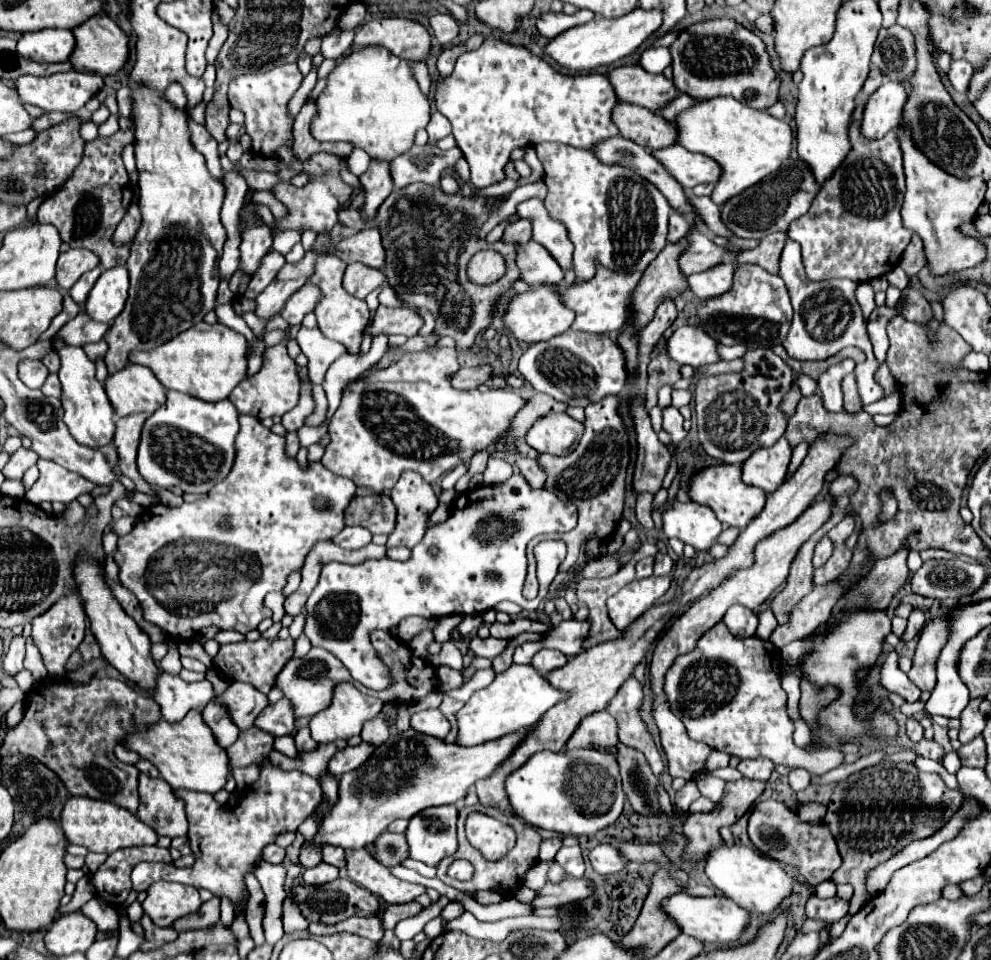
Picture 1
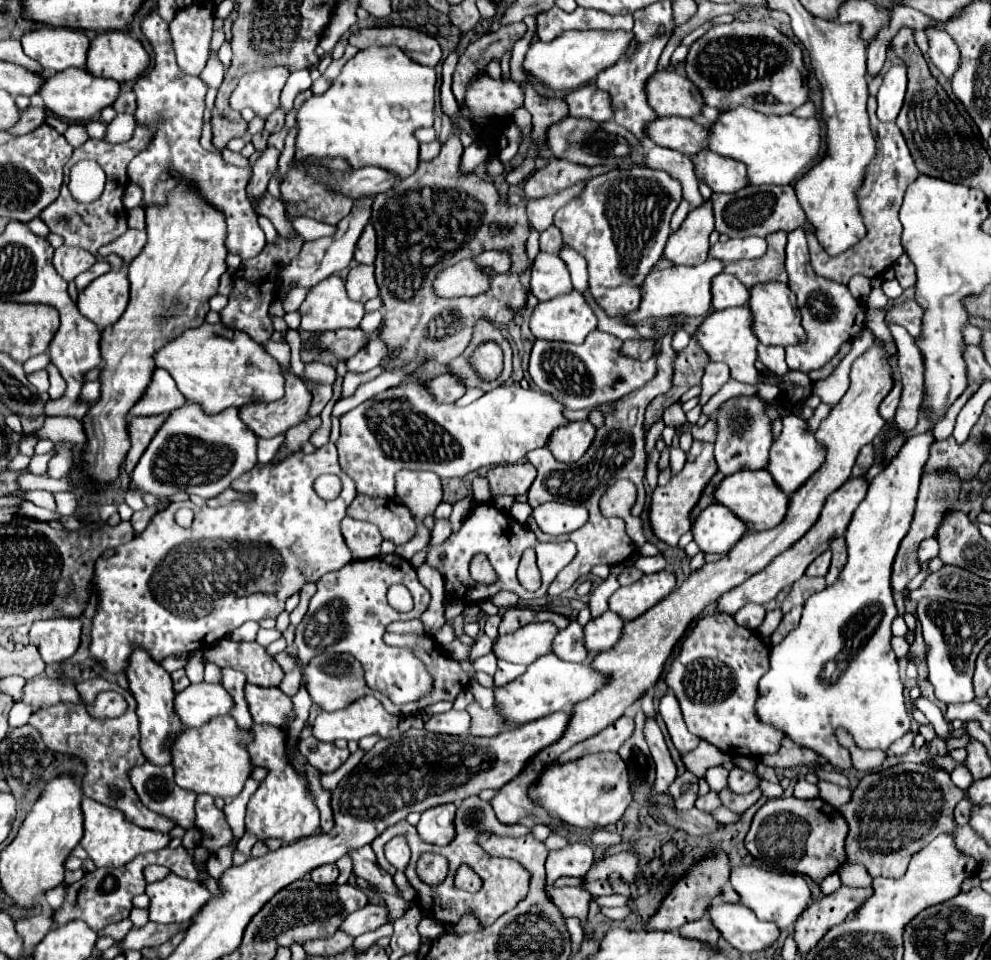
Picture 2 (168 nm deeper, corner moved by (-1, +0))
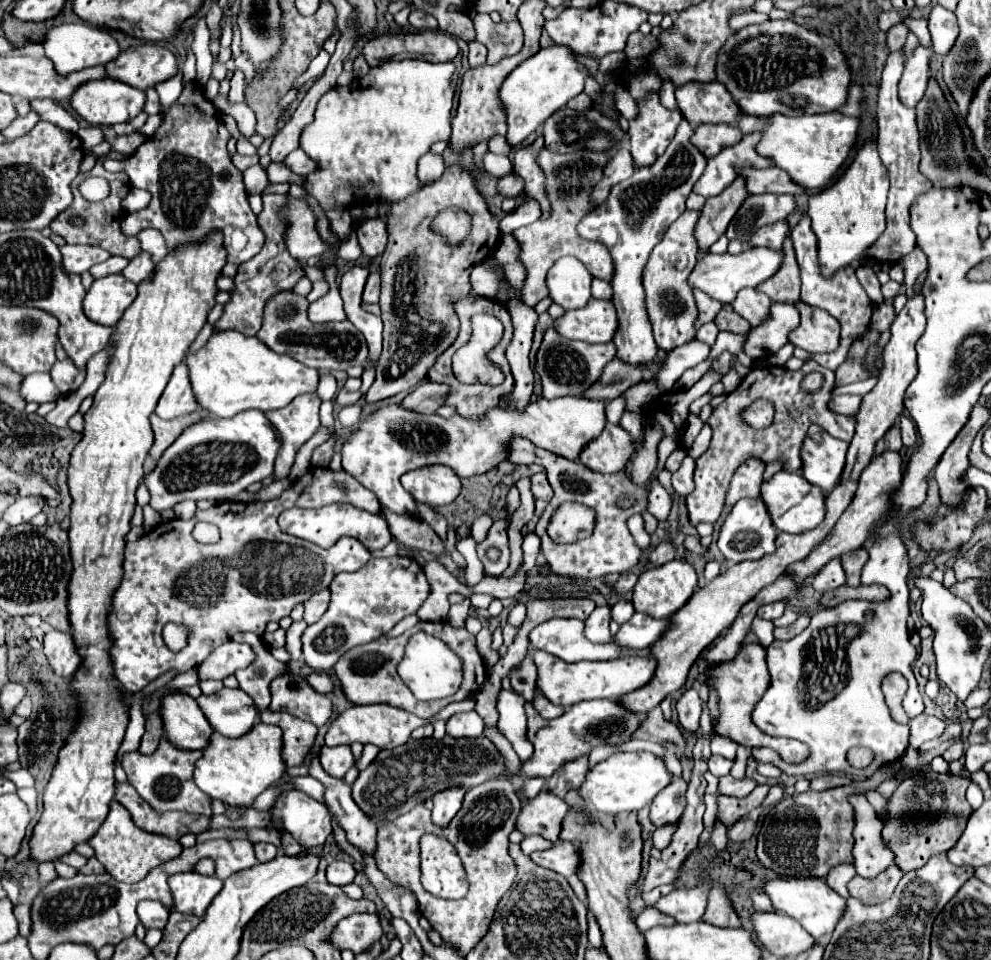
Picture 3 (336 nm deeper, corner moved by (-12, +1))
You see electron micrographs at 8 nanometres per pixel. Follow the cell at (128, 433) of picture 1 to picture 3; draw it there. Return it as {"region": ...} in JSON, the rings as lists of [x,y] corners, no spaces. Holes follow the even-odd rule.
{"region":[[[197,410],[189,416],[181,416],[181,418],[173,418],[173,420],[161,420],[153,414],[151,426],[153,426],[153,432],[155,432],[155,444],[151,448],[151,460],[157,462],[161,458],[161,454],[181,436],[181,432],[185,428],[189,428],[191,424],[197,424],[203,418],[209,418],[207,410]]]}

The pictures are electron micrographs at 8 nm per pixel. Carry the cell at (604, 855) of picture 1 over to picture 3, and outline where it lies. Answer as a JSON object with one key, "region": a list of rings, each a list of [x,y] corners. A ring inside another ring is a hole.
{"region":[[[559,842],[555,846],[551,846],[549,850],[541,850],[541,852],[531,852],[529,858],[533,858],[535,864],[553,870],[561,876],[573,876],[577,870],[577,846],[573,846],[571,842]]]}

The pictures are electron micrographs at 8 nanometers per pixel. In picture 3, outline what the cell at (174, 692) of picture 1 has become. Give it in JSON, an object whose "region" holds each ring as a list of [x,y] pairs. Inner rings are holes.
{"region":[[[223,688],[213,696],[199,696],[197,702],[205,716],[209,716],[211,726],[223,736],[239,738],[247,734],[259,718],[255,702],[243,690]]]}

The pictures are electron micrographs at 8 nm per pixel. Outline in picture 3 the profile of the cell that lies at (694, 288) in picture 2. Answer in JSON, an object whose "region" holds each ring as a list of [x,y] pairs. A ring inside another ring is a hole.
{"region":[[[747,246],[739,254],[729,254],[729,252],[707,254],[697,262],[693,274],[689,276],[689,284],[693,288],[703,290],[713,300],[719,300],[721,304],[727,304],[727,302],[735,300],[739,290],[755,288],[761,282],[769,280],[779,270],[781,262],[783,262],[783,250],[771,250],[771,248],[763,248],[763,246]]]}

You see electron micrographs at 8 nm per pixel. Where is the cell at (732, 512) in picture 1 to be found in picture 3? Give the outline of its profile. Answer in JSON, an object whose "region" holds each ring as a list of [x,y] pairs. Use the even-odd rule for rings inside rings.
{"region":[[[781,470],[769,482],[763,482],[761,498],[769,506],[769,514],[773,518],[773,524],[781,532],[791,532],[791,534],[809,532],[809,530],[817,528],[825,520],[825,512],[827,512],[825,500],[827,500],[827,494],[819,486],[809,484],[797,472]]]}

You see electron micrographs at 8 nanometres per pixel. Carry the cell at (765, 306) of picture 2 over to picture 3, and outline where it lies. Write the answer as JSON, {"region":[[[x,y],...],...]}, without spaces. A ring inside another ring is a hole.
{"region":[[[803,302],[795,304],[801,310],[801,326],[789,334],[789,340],[811,354],[833,352],[839,346],[839,322],[823,310]]]}

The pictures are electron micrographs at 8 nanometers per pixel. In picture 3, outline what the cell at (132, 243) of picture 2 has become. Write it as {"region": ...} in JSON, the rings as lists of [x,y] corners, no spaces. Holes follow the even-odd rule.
{"region":[[[141,252],[139,258],[133,258],[129,266],[123,270],[123,276],[135,284],[151,280],[155,274],[155,264],[151,262],[151,256],[147,252]]]}

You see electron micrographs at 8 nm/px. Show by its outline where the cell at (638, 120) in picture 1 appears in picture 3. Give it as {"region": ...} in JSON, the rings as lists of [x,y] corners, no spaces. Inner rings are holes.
{"region":[[[701,124],[695,128],[693,144],[705,154],[705,158],[717,156],[725,146],[733,146],[741,142],[743,132],[731,124]]]}

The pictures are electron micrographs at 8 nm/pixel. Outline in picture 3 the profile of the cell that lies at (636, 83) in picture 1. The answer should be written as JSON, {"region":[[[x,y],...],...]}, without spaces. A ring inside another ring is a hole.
{"region":[[[693,82],[689,86],[679,86],[675,90],[675,96],[679,110],[693,126],[733,124],[741,114],[741,108],[733,100],[733,96],[719,82]]]}

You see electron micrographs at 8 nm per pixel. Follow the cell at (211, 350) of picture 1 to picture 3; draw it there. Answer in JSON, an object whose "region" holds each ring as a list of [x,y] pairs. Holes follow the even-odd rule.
{"region":[[[235,330],[213,334],[197,354],[187,356],[185,364],[189,366],[193,394],[199,406],[217,418],[233,418],[249,408],[261,412],[285,408],[295,396],[315,392],[321,378],[319,370],[289,356],[273,354],[273,350],[255,336],[249,338]]]}

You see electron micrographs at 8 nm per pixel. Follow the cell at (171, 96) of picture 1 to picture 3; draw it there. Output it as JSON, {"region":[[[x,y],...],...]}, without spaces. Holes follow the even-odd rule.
{"region":[[[109,152],[107,156],[101,156],[101,158],[97,158],[97,164],[95,164],[95,168],[89,172],[91,176],[103,176],[107,182],[109,182],[109,188],[111,188],[111,192],[109,192],[109,196],[105,198],[105,200],[101,200],[101,202],[87,202],[83,196],[81,196],[81,192],[79,192],[79,182],[81,182],[81,176],[73,182],[73,204],[67,208],[67,210],[63,210],[61,214],[57,214],[57,218],[49,224],[49,228],[55,232],[55,234],[59,234],[61,238],[65,238],[65,242],[67,244],[91,244],[91,246],[99,246],[99,248],[105,248],[105,250],[109,250],[111,254],[115,254],[115,256],[123,256],[123,258],[135,258],[139,252],[141,252],[141,246],[139,246],[139,240],[135,238],[135,236],[125,236],[125,234],[121,234],[121,230],[119,230],[119,224],[121,224],[121,218],[125,216],[125,212],[121,210],[121,198],[125,198],[125,194],[129,192],[129,178],[125,178],[125,172],[117,172],[117,174],[113,174],[113,172],[107,172],[105,168],[103,168],[103,160],[105,158],[113,158],[113,160],[121,160],[123,156],[121,154],[117,154],[117,152]],[[71,216],[83,216],[85,218],[85,224],[81,226],[81,228],[75,228],[75,226],[71,226],[69,224],[69,218]]]}

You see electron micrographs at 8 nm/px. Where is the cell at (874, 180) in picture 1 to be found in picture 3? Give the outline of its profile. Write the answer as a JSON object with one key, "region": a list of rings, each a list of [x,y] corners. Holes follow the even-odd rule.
{"region":[[[903,48],[897,52],[891,52],[879,86],[879,104],[877,104],[877,118],[879,118],[879,156],[883,166],[889,172],[891,188],[889,188],[889,202],[887,202],[887,230],[881,234],[881,238],[875,242],[873,250],[869,250],[869,258],[877,258],[877,262],[899,262],[905,254],[909,254],[915,248],[915,234],[909,226],[909,208],[913,200],[933,188],[929,178],[925,178],[919,172],[919,130],[915,120],[915,108],[907,108],[901,104],[897,96],[897,84],[903,76],[905,68],[905,56]]]}

